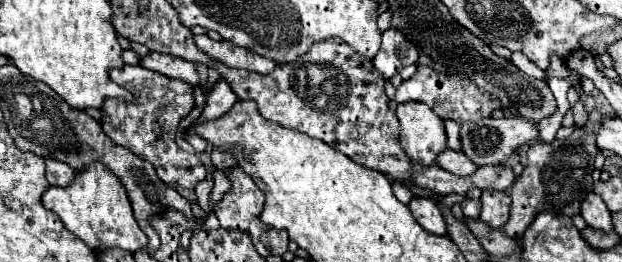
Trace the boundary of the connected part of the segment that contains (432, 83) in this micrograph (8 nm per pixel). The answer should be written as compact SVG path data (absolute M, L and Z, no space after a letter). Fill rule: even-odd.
M418 66L416 74L410 80L404 80L402 86L396 90L396 102L424 102L428 104L442 120L454 120L458 124L468 122L468 120L480 120L480 118L490 118L494 110L504 108L490 92L484 92L470 80L458 78L454 72L436 72L428 66Z

